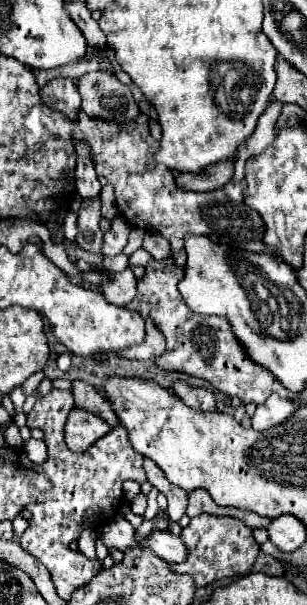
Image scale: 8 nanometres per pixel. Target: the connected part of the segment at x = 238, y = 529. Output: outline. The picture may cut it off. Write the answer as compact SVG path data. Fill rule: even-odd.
M209 514L195 516L191 520L191 524L187 528L183 528L181 538L183 538L183 542L187 542L189 558L187 558L187 562L183 562L183 566L171 566L171 568L179 570L181 574L193 574L197 588L207 586L213 580L245 576L251 570L251 566L259 554L259 544L253 540L251 528L247 528L241 520L235 520L235 518L209 516Z

